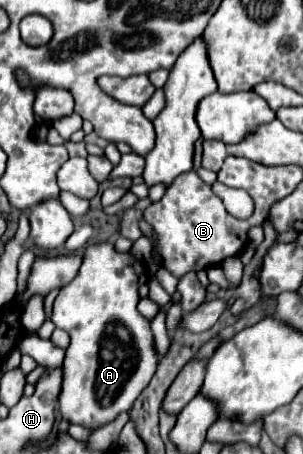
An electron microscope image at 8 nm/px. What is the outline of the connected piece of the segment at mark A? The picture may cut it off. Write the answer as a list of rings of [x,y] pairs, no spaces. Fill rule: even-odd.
[[[112,243],[90,245],[86,247],[86,255],[78,275],[54,299],[50,321],[70,335],[70,347],[66,349],[66,359],[62,365],[62,391],[58,395],[62,417],[70,423],[80,423],[84,427],[98,429],[100,425],[112,421],[118,413],[128,411],[132,407],[136,397],[156,373],[158,357],[154,351],[150,321],[144,319],[136,309],[140,301],[140,276],[148,276],[148,270],[144,269],[147,266],[144,264],[129,252],[118,253]]]

